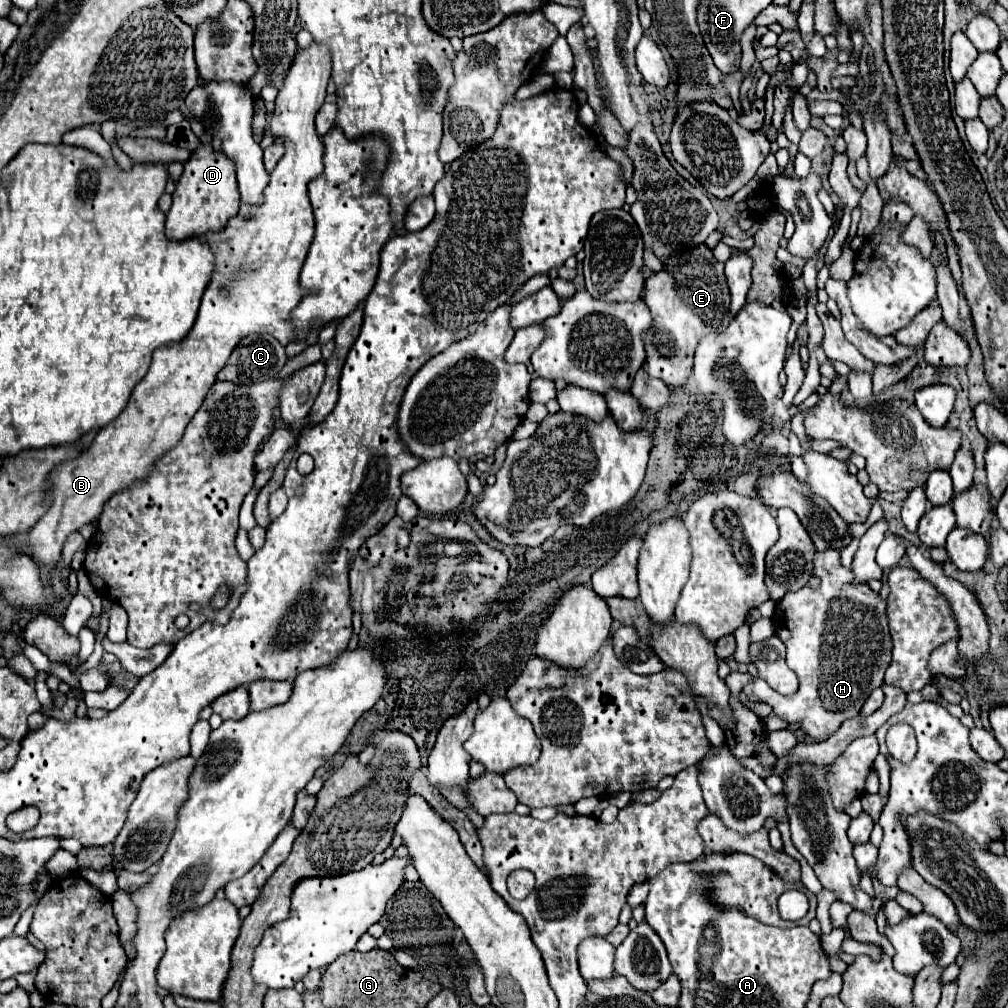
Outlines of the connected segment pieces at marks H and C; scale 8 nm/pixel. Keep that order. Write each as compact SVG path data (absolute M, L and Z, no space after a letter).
M817 551L813 557L813 565L813 577L821 581L819 587L813 589L807 583L799 591L785 593L785 597L777 603L773 613L775 633L786 646L786 663L799 677L797 693L781 695L760 678L749 681L743 687L743 691L745 695L761 697L767 705L771 705L775 715L779 715L787 723L799 723L799 729L807 735L807 739L825 741L841 727L845 719L857 717L869 693L881 687L885 669L891 663L891 635L885 617L887 601L881 599L879 593L871 591L867 583L853 583L853 571L841 565L841 551Z
M269 333L247 335L233 349L227 365L219 371L219 381L253 385L277 377L287 361L285 347Z

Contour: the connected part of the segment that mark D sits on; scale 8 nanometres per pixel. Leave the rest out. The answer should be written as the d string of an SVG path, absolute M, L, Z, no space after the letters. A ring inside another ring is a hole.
M201 135L201 147L197 147L191 153L191 159L185 163L185 171L173 191L173 205L171 211L167 213L167 237L169 239L187 239L187 237L197 237L207 231L221 231L229 217L235 217L239 211L239 189L237 189L237 179L235 179L235 163L225 157L221 151L215 151L211 145L211 135Z

